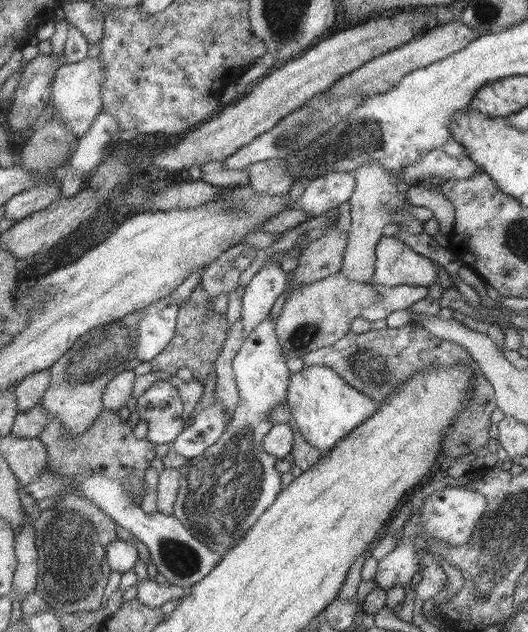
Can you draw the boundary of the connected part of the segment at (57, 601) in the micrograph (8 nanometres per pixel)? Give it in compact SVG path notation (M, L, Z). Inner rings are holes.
M71 487L63 489L59 495L53 495L55 505L49 509L43 509L39 517L34 520L33 536L35 536L35 548L37 552L37 572L35 590L44 598L51 609L63 613L91 612L101 607L101 598L105 590L109 573L112 571L107 564L107 545L117 540L115 523L111 517L107 517L101 509L95 507L89 499L81 497Z

